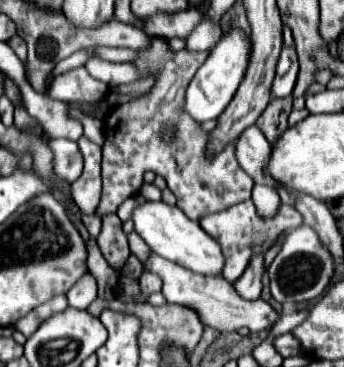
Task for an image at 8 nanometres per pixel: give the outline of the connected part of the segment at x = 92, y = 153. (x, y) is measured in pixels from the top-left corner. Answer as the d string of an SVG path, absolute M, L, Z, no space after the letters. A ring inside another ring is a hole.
M88 137L78 141L78 147L84 155L84 173L78 181L70 185L70 197L78 205L80 213L94 217L100 203L100 159L102 147L92 143Z

